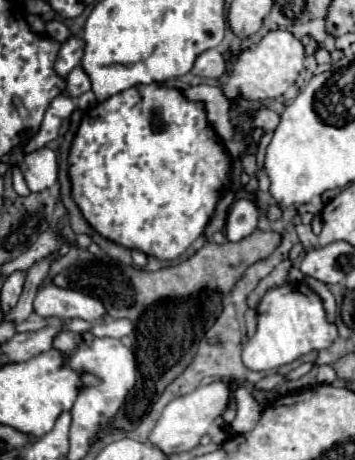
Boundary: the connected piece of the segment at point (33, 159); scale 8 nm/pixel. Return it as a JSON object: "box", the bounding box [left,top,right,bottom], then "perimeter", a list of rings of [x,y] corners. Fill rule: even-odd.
{"box":[18,147,58,191],"perimeter":[[[40,147],[32,153],[26,153],[18,167],[20,167],[30,191],[50,189],[58,179],[56,153],[48,147]]]}

